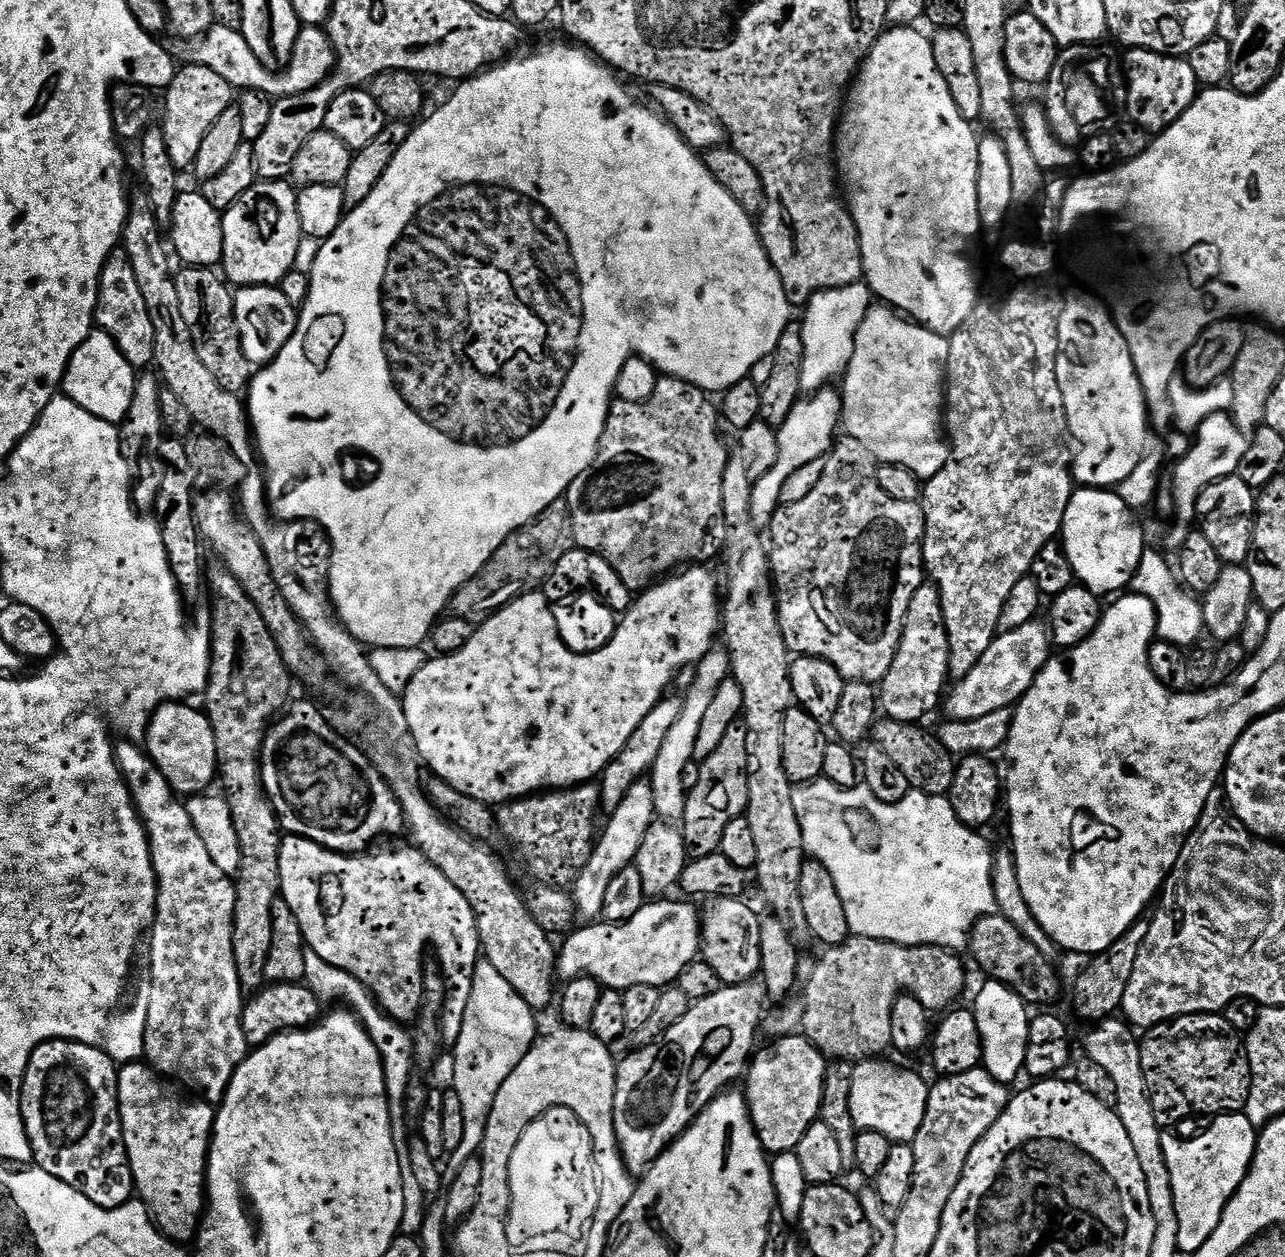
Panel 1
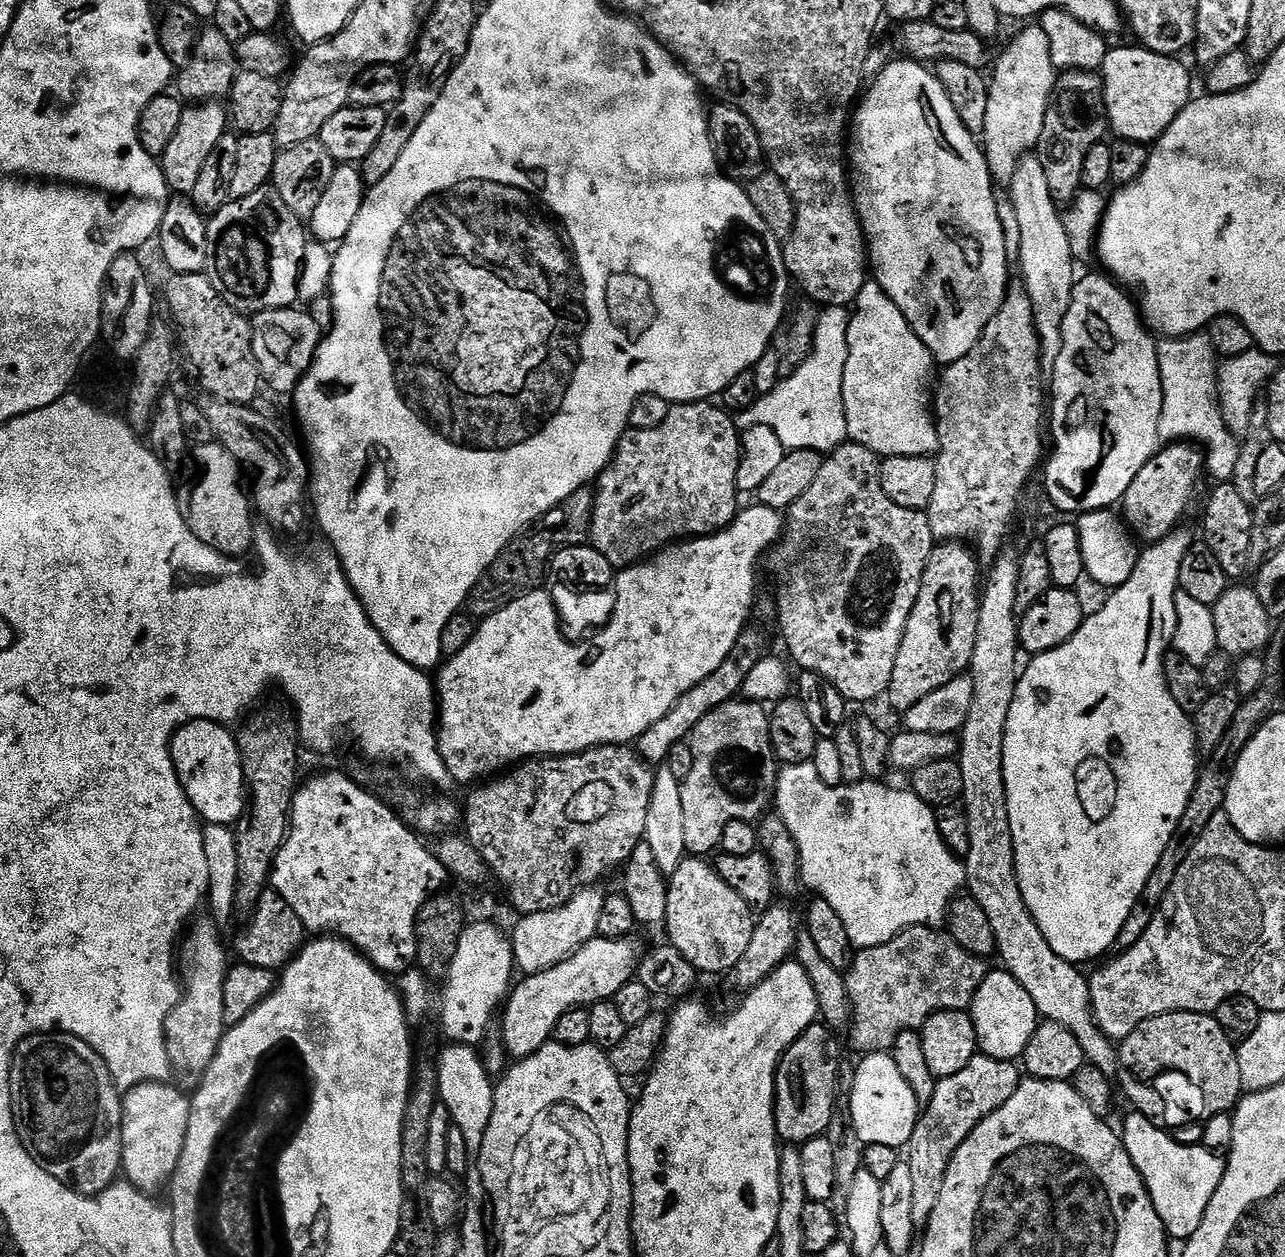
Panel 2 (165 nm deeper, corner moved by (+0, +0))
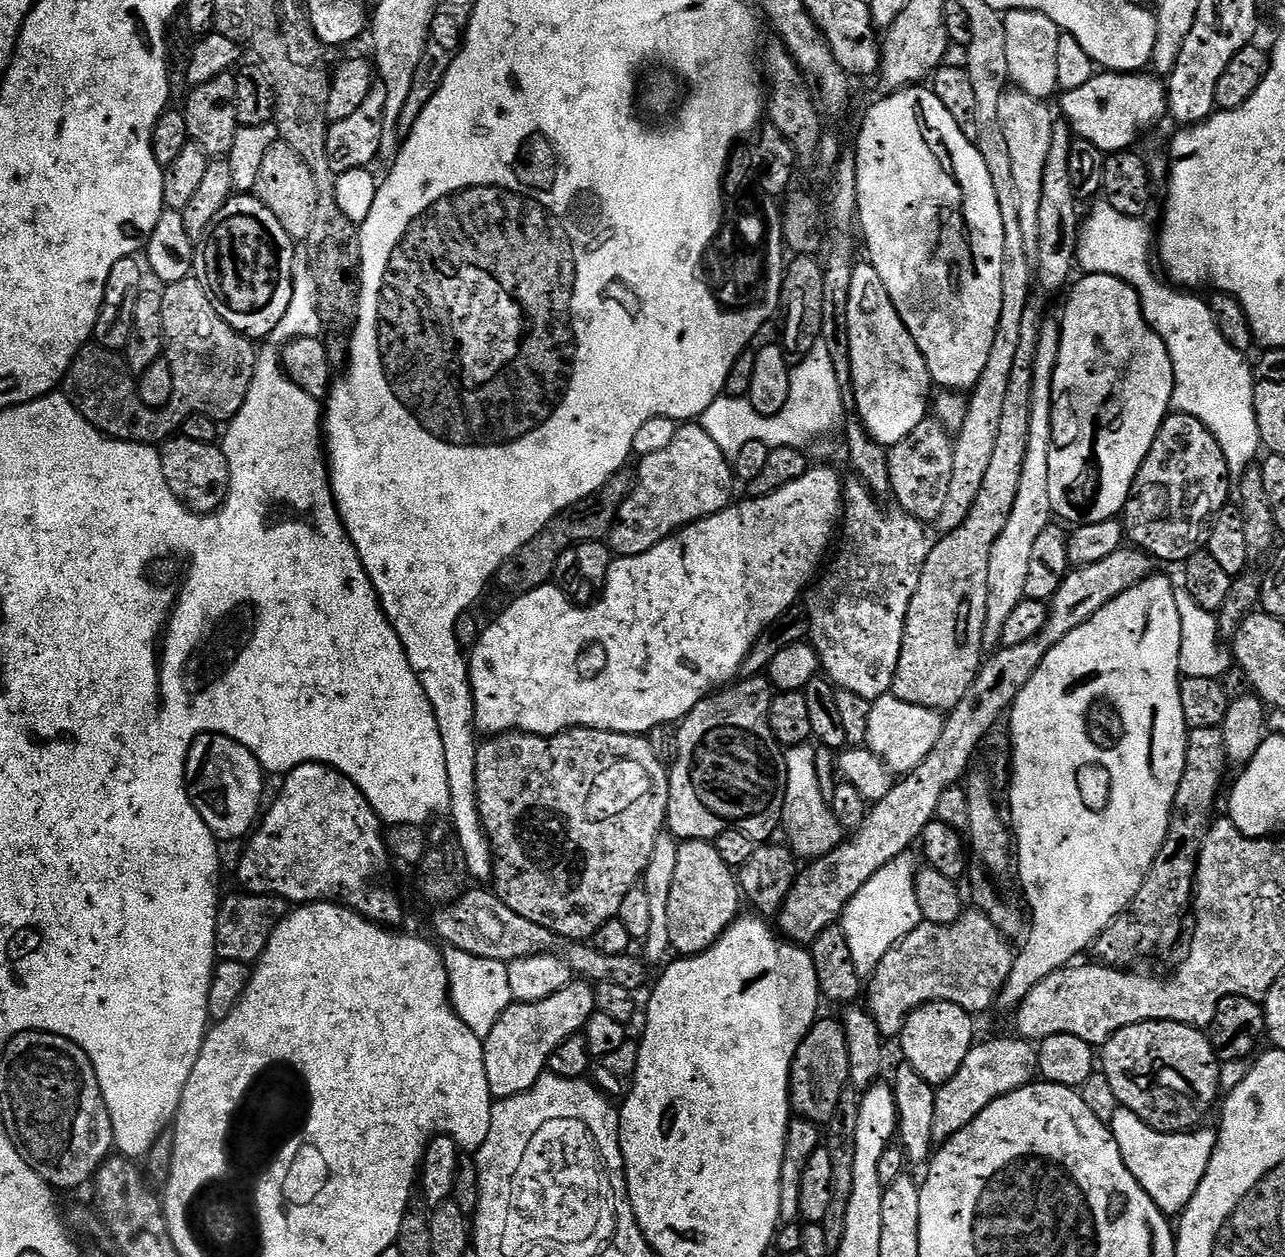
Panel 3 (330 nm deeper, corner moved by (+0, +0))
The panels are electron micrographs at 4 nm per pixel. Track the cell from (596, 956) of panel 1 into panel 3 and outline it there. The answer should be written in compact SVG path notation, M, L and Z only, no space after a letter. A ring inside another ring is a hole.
M573 982L567 984L558 994L550 994L550 998L542 998L542 1002L513 1002L484 1038L484 1065L486 1066L486 1082L490 1086L496 1100L505 1100L528 1092L545 1075L550 1054L554 1049L562 1046L566 1038L583 1033L589 1027L590 1021L596 1012L596 990L591 983Z

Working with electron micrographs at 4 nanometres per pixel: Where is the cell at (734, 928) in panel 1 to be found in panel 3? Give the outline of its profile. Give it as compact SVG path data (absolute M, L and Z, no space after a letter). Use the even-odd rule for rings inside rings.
M685 840L678 850L678 866L674 869L674 886L670 886L670 906L666 914L670 918L670 942L672 952L681 957L702 954L741 915L742 893L737 873L718 855L715 843L707 840Z

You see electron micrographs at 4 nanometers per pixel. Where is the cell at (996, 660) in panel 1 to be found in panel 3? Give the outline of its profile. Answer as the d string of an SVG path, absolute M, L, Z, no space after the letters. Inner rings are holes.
M891 694L879 696L872 701L866 746L879 760L883 760L893 774L913 772L922 762L922 758L926 758L930 750L934 750L934 742L938 742L938 737L942 735L945 719L945 713L935 712L932 708L902 702Z

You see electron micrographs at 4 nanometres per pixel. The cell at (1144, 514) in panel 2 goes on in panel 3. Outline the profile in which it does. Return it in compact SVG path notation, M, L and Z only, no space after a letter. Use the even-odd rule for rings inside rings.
M1173 411L1165 416L1129 490L1122 511L1125 537L1141 552L1148 553L1153 561L1165 560L1168 564L1179 565L1201 551L1208 539L1212 519L1229 503L1228 487L1228 463L1226 454L1222 454L1222 446L1218 446L1218 438L1214 438L1214 434L1210 434L1210 430L1206 430L1206 426L1198 422L1198 418Z

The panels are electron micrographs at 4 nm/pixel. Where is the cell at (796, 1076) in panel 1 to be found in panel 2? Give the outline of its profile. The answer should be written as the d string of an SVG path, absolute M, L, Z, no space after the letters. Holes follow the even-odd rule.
M814 1022L780 1057L776 1071L776 1135L799 1146L827 1133L836 1109L836 1075L842 1059L837 1033L823 1022Z

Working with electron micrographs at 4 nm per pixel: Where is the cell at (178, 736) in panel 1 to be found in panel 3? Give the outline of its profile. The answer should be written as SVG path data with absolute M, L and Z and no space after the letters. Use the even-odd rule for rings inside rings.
M204 732L192 743L188 759L184 762L184 780L188 784L188 796L192 799L192 807L198 810L213 836L221 841L236 840L239 836L247 837L253 831L262 812L260 799L264 796L263 771L265 772L265 769L251 747L238 743L231 735L223 732Z

